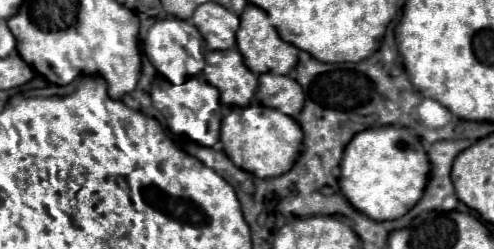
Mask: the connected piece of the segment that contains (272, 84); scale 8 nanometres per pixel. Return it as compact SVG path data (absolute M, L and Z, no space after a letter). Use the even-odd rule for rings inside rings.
M266 72L260 76L256 100L264 106L276 108L288 116L296 116L304 106L304 92L290 76Z

